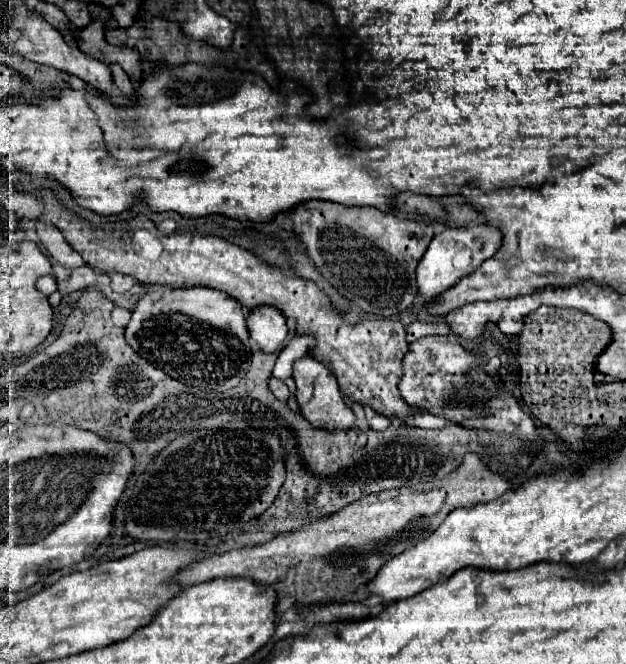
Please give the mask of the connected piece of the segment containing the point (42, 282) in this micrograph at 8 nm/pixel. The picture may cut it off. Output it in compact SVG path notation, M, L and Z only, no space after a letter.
M42 276L42 278L36 282L36 290L40 290L44 296L50 296L52 292L56 292L58 286L56 286L54 276Z

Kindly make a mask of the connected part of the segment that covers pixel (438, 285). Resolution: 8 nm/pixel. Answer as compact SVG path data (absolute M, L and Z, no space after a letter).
M478 224L468 228L444 228L434 234L424 258L418 264L416 280L418 290L426 298L436 298L440 292L454 286L462 276L470 274L472 268L478 268L484 260L492 258L502 244L502 232L490 224Z

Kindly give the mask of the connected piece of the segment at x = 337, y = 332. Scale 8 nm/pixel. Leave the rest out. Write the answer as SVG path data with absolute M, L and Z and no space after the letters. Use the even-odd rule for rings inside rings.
M44 192L44 208L46 212L40 216L40 222L46 224L54 224L60 228L60 232L64 234L66 242L82 254L82 258L86 260L86 264L90 264L92 268L98 268L102 272L120 272L120 274L128 274L134 276L136 280L144 282L144 284L162 284L162 286L172 286L172 288L180 288L180 286L208 286L208 288L216 288L222 290L226 294L232 294L232 298L236 298L242 306L246 306L248 310L262 306L262 304L270 304L280 308L280 312L284 312L286 318L296 318L296 334L312 334L316 338L316 348L312 350L312 356L316 356L320 362L328 364L330 370L334 370L336 380L340 384L340 390L344 396L360 402L360 404L370 404L376 412L384 414L384 416L402 416L402 418L410 418L412 414L418 412L418 408L408 408L402 400L400 400L400 392L398 392L398 380L400 380L400 364L404 358L404 352L408 352L408 342L406 342L406 330L400 322L394 320L376 320L376 322L360 322L356 326L348 324L342 320L340 314L334 314L334 306L330 304L328 296L310 280L300 280L300 278L288 278L284 276L280 270L270 268L268 264L260 264L260 260L256 260L256 256L250 256L250 252L244 252L242 248L236 248L234 244L228 244L226 240L220 240L216 236L190 236L190 234L176 234L176 236L164 236L148 218L138 216L126 224L106 224L106 226L92 226L90 222L74 216L70 210L62 208L58 204L58 200L52 196L52 192ZM156 241L164 246L164 250L156 250Z

